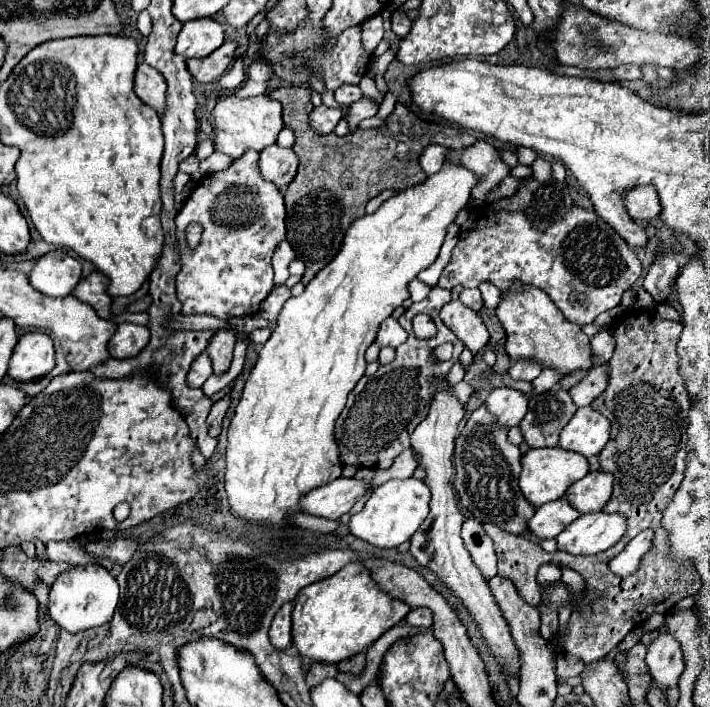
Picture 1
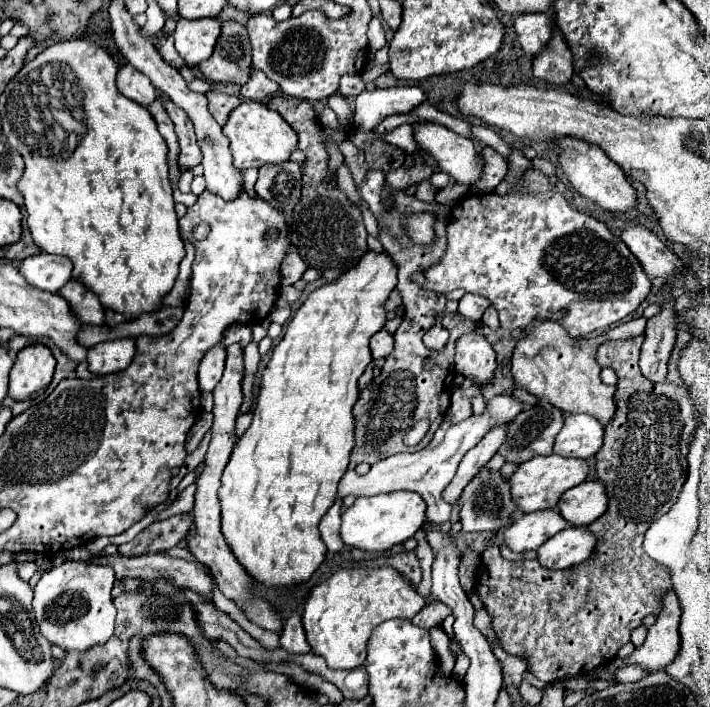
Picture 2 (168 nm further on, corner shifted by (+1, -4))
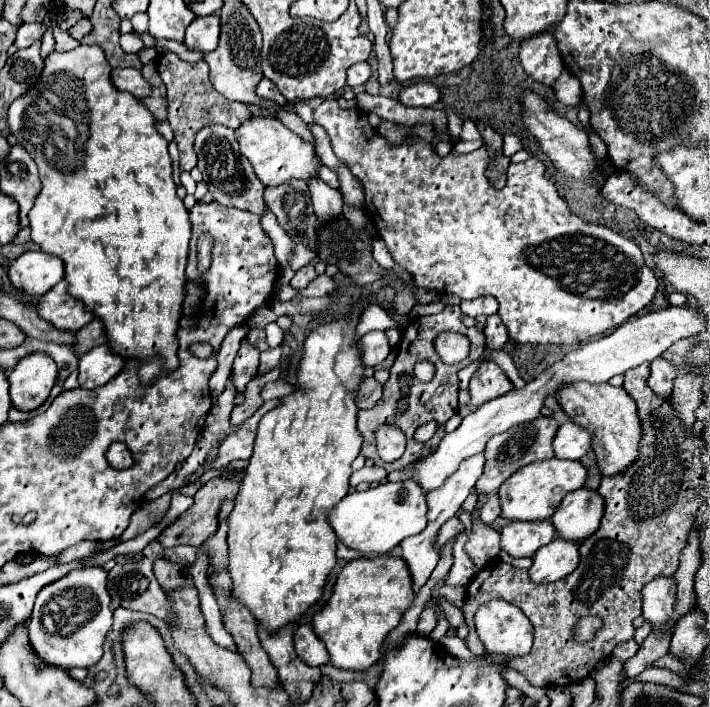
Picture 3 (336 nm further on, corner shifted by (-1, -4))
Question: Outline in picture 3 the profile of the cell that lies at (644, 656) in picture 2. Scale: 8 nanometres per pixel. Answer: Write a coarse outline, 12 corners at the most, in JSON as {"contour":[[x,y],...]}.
{"contour":[[674,577],[652,579],[642,589],[644,619],[654,633],[672,617]]}

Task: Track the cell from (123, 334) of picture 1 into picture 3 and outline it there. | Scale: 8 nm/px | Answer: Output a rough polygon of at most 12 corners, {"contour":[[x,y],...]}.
{"contour":[[108,345],[78,363],[82,389],[106,385],[124,367]]}

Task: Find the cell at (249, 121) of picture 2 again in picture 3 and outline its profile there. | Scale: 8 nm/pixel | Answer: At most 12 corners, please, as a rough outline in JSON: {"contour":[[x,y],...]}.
{"contour":[[276,117],[236,129],[264,185],[316,177],[314,147]]}

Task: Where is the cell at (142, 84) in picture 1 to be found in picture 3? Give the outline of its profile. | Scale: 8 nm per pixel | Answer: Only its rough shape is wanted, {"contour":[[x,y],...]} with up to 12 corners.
{"contour":[[112,69],[118,91],[136,99],[150,95],[150,85],[138,69]]}

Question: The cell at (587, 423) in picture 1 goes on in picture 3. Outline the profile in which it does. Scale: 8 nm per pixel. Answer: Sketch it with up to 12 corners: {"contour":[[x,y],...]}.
{"contour":[[572,421],[554,437],[558,459],[580,459],[590,451],[592,435]]}

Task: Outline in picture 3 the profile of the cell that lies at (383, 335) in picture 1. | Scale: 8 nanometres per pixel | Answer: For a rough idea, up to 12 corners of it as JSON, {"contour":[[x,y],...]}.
{"contour":[[384,331],[366,333],[360,357],[368,367],[380,365],[390,355]]}

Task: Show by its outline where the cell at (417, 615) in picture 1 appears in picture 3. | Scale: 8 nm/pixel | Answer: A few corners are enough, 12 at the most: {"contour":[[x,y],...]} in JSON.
{"contour":[[426,605],[416,635],[430,637],[438,623],[436,609]]}

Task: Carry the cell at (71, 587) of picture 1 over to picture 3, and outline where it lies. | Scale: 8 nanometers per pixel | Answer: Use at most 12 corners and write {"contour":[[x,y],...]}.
{"contour":[[106,571],[44,587],[28,623],[36,655],[92,667],[112,627]]}

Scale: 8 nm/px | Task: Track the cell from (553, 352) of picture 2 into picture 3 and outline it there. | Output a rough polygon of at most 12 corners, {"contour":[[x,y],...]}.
{"contour":[[580,381],[558,403],[592,433],[604,477],[638,459],[638,407],[622,387]]}

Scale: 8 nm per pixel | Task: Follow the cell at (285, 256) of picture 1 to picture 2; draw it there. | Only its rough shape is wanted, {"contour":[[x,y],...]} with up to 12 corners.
{"contour":[[288,251],[280,265],[282,285],[292,285],[306,271],[300,255]]}

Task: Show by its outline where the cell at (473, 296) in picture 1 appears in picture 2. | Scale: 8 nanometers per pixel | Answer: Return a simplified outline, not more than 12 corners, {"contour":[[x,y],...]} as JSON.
{"contour":[[466,293],[458,313],[478,323],[490,305],[486,297]]}

